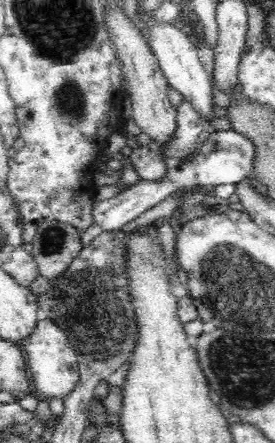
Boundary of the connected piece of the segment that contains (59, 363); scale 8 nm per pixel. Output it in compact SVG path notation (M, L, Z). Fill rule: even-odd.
M40 317L31 333L22 339L21 349L26 352L27 364L34 377L34 388L39 398L65 399L79 381L78 354L69 342L69 336L52 318Z

